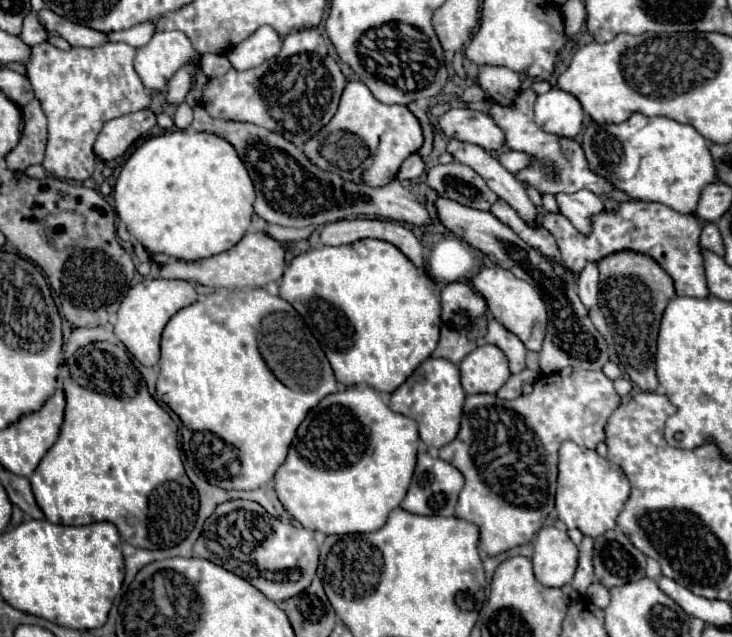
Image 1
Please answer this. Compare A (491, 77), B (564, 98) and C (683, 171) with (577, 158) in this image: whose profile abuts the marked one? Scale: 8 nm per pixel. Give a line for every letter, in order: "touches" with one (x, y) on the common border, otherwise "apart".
A: touches (506, 105)
B: touches (543, 129)
C: touches (595, 171)

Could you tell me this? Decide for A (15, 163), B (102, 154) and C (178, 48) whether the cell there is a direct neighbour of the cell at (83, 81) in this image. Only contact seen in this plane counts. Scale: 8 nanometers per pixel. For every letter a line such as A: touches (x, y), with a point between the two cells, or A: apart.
A: touches (46, 127)
B: touches (108, 121)
C: touches (137, 73)

